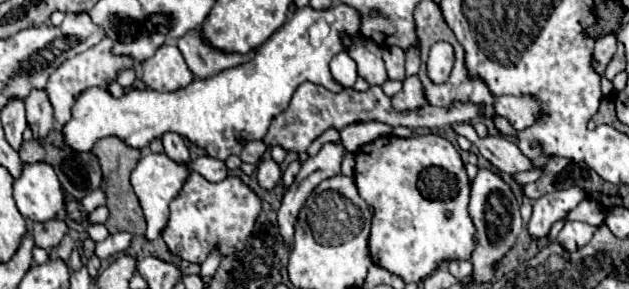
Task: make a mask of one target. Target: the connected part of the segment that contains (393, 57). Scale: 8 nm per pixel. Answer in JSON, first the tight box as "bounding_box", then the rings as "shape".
{"bounding_box":[383,49,405,81],"shape":[[[385,49],[383,51],[383,61],[385,61],[385,69],[389,79],[393,81],[403,81],[405,79],[405,53],[403,49]]]}

